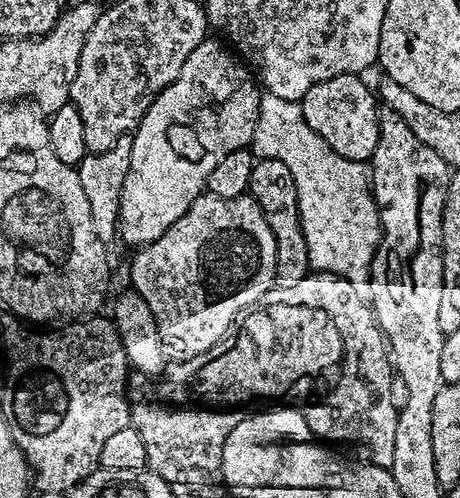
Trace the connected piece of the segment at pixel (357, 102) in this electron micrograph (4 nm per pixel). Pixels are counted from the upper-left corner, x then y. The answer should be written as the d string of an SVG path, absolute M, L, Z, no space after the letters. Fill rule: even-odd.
M347 73L334 79L326 79L322 83L314 83L310 91L301 97L300 110L304 121L324 142L338 155L351 161L371 162L374 151L378 147L380 134L380 114L378 97L375 92L368 90L363 76Z

